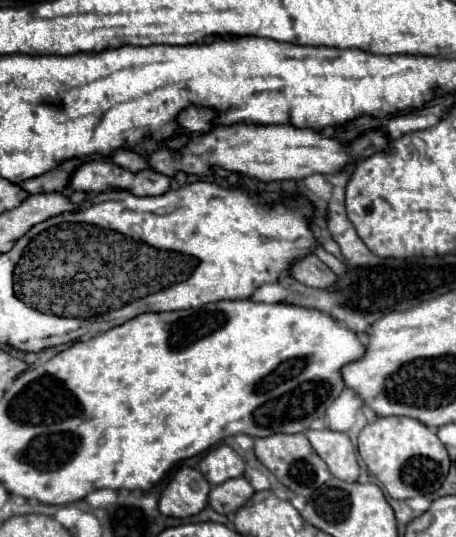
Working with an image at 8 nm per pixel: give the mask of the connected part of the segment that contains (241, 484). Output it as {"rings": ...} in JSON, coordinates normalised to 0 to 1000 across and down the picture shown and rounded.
{"rings":[[[511,890],[480,905],[467,905],[458,916],[458,942],[480,957],[511,957],[520,946],[529,946],[550,924],[555,909],[537,890]]]}

